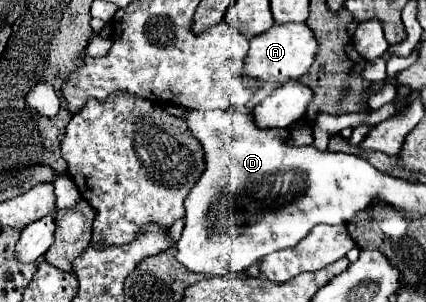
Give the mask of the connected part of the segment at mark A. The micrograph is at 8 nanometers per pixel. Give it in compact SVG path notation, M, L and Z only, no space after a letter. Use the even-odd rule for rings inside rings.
M295 22L295 24L275 24L271 30L251 38L251 48L245 58L245 74L251 78L257 78L261 82L285 82L289 78L303 76L311 64L315 62L319 50L319 40L315 38L315 32L307 26L307 22Z

